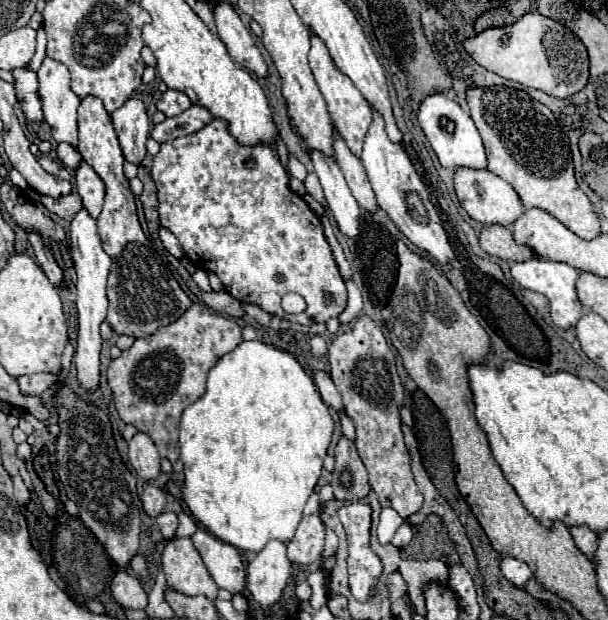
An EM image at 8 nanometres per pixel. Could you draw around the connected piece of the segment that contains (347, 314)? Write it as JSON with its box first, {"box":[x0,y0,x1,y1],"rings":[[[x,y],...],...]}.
{"box":[339,280,363,324],"rings":[[[349,280],[349,282],[347,282],[347,290],[349,290],[349,302],[347,302],[347,308],[339,314],[339,322],[341,322],[341,324],[351,322],[351,320],[353,320],[353,318],[357,318],[357,316],[361,314],[361,310],[363,310],[361,292],[359,292],[359,288],[355,286],[355,282],[353,282],[353,280]]]}

